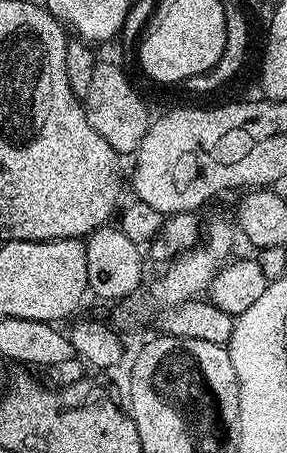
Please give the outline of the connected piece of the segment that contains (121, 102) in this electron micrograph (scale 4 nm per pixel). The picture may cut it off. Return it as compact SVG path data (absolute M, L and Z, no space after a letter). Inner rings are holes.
M104 61L97 62L94 78L90 80L90 93L86 93L82 102L90 125L94 125L98 133L102 133L117 156L131 156L137 151L147 133L150 116L148 117L148 107L144 104L143 97L132 88L132 83L122 68Z

